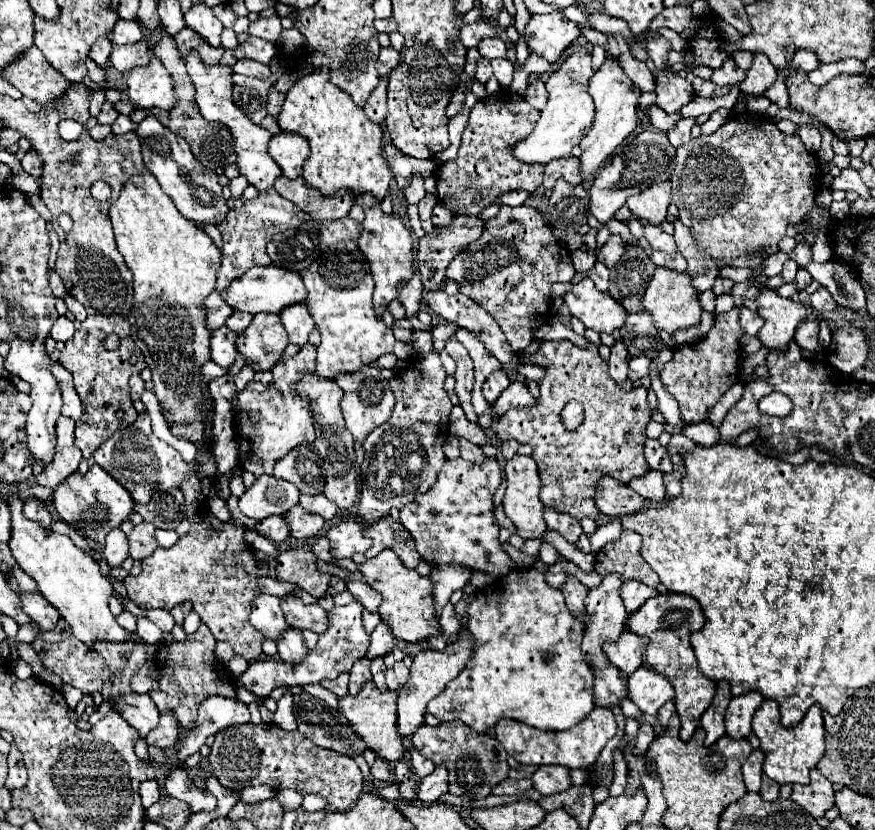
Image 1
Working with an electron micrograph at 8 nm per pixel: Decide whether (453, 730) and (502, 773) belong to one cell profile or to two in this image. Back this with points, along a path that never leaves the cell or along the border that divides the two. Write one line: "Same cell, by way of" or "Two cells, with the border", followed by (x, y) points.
Same cell, by way of (471, 749)

